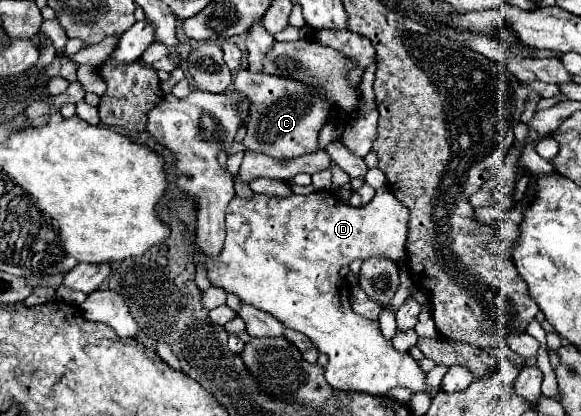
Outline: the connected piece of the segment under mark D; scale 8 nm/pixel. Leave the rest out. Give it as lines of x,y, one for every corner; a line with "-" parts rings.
378,188
372,202
362,208
344,204
328,190
312,192
308,196
292,194
288,198
254,194
254,198
244,200
234,196
226,210
226,242
220,258
212,260
202,254
202,260
208,268
212,284
224,288
226,292
234,292
242,302
276,316
284,326
306,334
318,352
328,356
324,378
332,388
356,390
372,396
386,396
394,388
432,392
426,384
426,372
420,370
418,362
408,352
398,352
392,342
382,336
378,322
358,316
348,302
348,288
338,288
338,284
348,284
340,276
342,266
370,256
388,256
398,262
406,254
408,216
410,210
388,188

